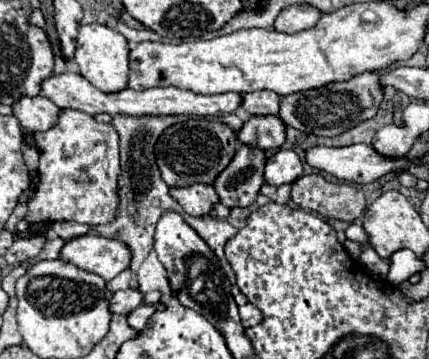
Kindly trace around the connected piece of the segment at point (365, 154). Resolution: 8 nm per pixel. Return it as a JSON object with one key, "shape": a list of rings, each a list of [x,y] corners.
{"shape":[[[352,144],[342,148],[328,146],[312,146],[306,150],[306,162],[312,168],[324,170],[330,176],[344,182],[374,182],[388,172],[396,172],[398,168],[406,168],[410,162],[398,158],[390,160],[380,156],[368,144]]]}

